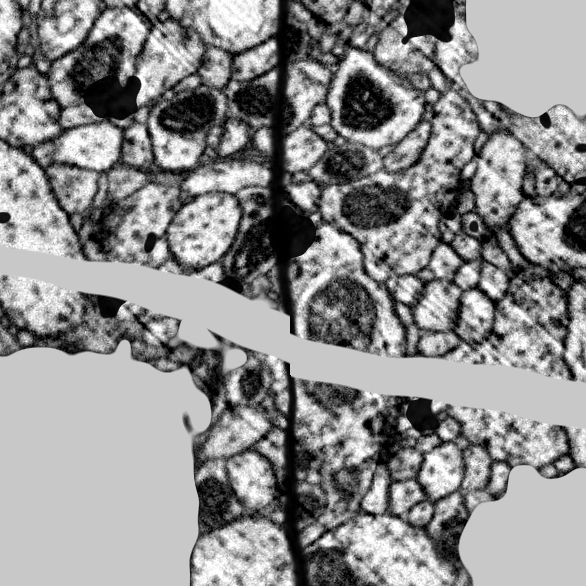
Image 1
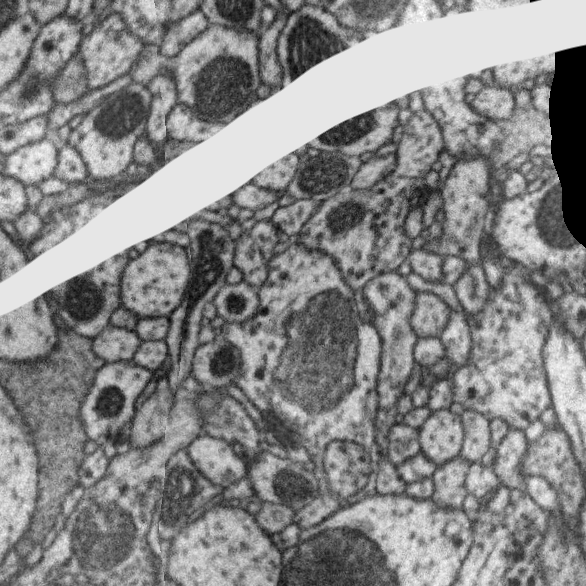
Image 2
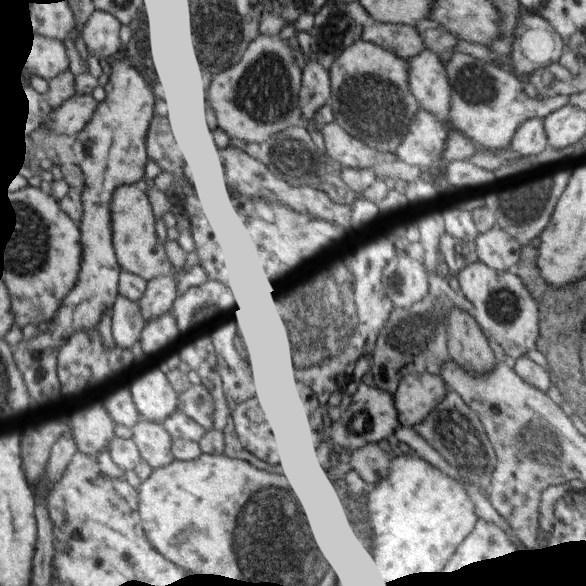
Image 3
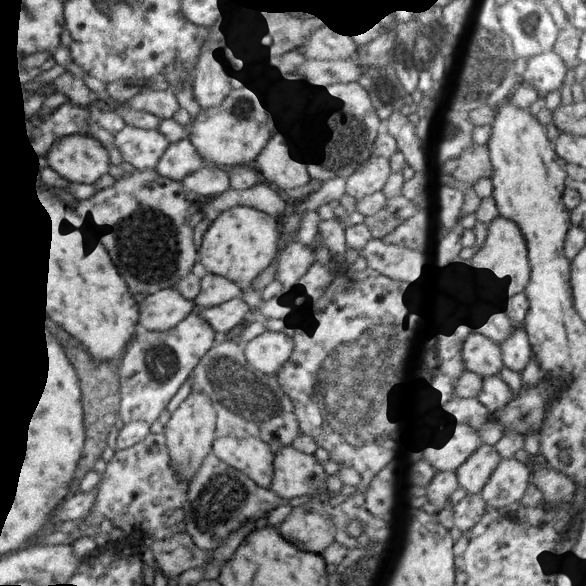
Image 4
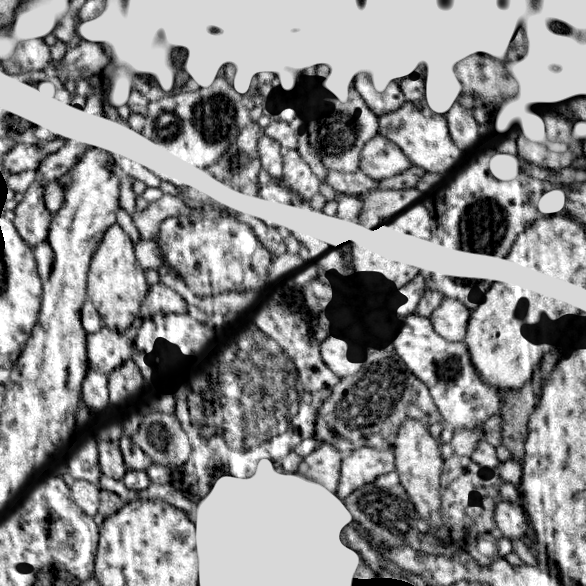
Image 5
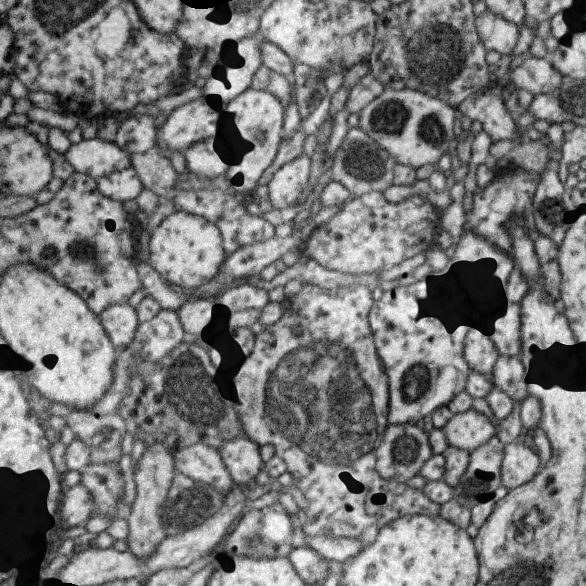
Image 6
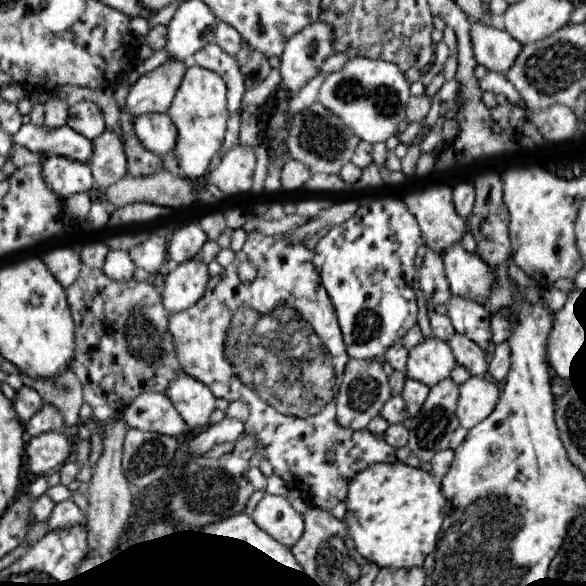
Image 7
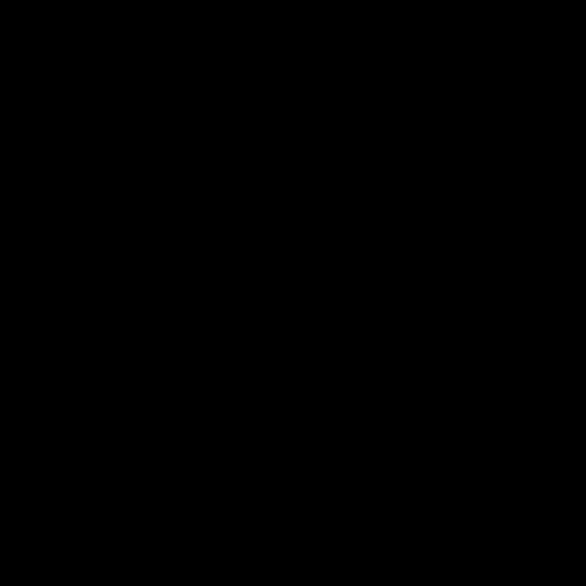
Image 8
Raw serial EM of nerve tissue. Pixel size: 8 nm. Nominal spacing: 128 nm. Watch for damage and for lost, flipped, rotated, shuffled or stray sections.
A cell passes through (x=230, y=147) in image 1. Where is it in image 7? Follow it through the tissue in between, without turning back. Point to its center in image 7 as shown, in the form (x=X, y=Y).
(x=194, y=25)

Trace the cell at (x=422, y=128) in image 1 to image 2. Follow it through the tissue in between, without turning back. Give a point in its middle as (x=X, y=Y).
(x=372, y=170)

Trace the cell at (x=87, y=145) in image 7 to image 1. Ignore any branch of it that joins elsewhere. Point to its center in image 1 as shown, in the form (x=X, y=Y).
(x=98, y=147)

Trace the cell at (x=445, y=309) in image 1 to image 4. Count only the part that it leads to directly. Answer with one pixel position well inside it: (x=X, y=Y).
(x=481, y=355)

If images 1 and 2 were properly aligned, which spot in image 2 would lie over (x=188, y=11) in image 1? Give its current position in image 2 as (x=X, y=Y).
(x=108, y=17)

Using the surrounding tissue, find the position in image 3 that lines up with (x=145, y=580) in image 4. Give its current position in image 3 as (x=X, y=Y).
(x=543, y=528)

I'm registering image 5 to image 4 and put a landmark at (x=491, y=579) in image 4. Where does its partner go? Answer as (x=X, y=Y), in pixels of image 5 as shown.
(x=60, y=561)

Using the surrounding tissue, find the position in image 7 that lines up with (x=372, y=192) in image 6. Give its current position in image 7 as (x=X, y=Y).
(x=325, y=169)

